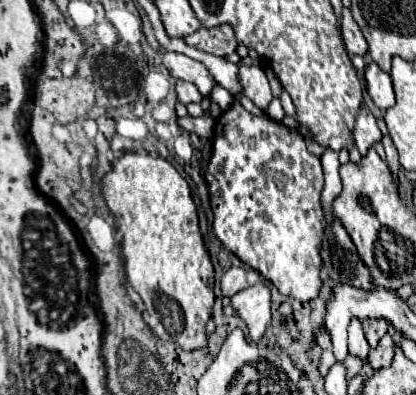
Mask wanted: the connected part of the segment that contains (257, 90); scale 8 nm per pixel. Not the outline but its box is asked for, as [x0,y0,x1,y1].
[240,65,272,111]

